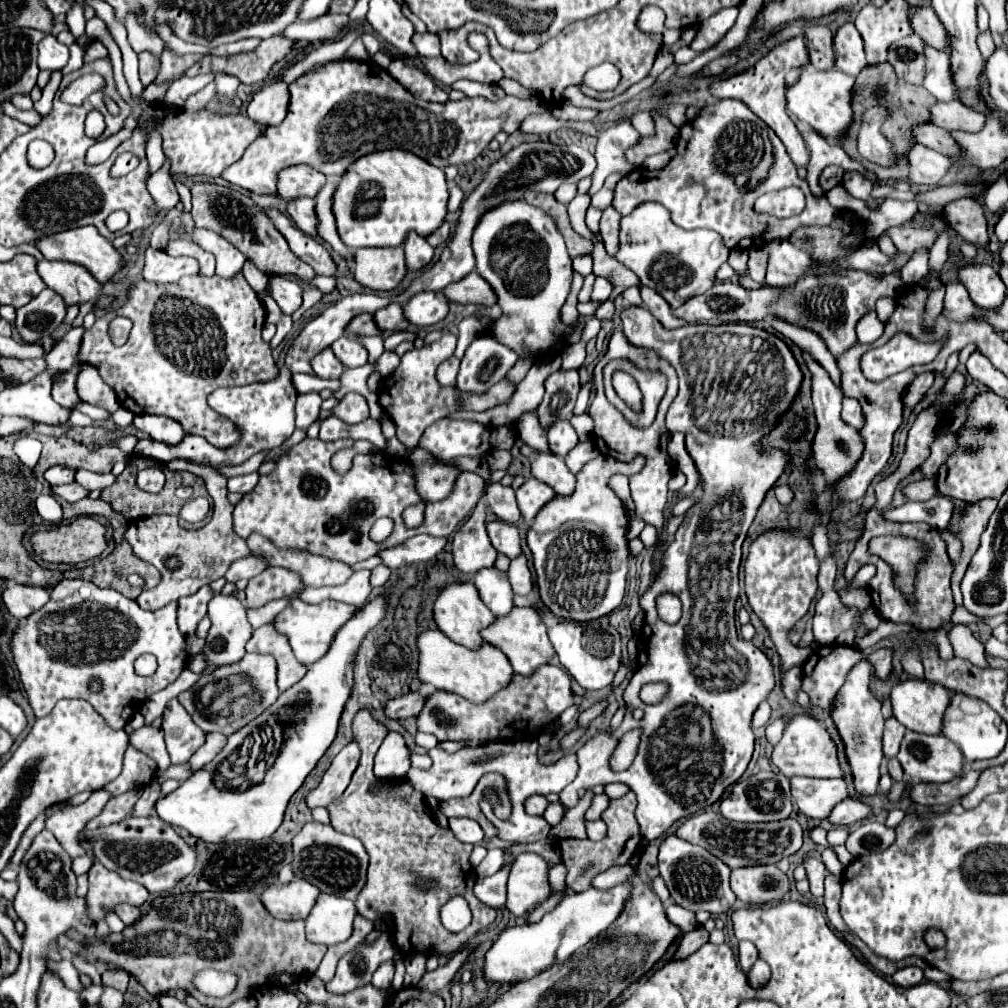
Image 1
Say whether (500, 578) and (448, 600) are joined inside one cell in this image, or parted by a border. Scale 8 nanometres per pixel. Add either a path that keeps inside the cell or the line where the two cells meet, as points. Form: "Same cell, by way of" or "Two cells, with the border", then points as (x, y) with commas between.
Two cells, with the border (469, 579), (476, 586), (482, 602), (497, 617)

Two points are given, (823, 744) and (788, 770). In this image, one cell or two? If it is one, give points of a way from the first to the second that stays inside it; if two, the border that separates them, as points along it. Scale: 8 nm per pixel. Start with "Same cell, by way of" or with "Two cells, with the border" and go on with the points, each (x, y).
Same cell, by way of (792, 769)

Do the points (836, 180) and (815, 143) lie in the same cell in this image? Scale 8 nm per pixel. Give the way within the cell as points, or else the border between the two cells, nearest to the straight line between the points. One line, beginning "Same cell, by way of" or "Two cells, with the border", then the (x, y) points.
Two cells, with the border (826, 191), (820, 186), (820, 174), (824, 171), (824, 168), (827, 168), (829, 165), (840, 165), (846, 171)

